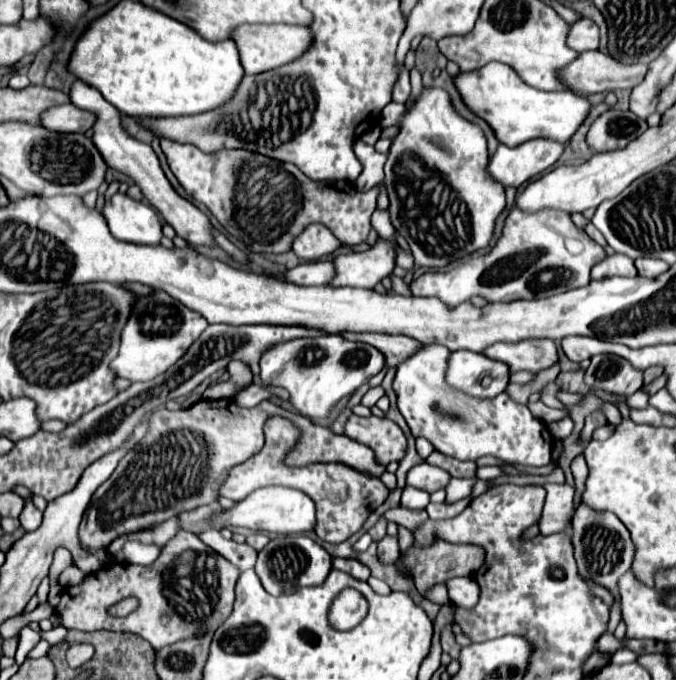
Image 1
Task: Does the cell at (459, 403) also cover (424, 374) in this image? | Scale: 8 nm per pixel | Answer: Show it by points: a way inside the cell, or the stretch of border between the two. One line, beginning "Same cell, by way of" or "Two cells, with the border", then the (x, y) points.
Same cell, by way of (439, 392)

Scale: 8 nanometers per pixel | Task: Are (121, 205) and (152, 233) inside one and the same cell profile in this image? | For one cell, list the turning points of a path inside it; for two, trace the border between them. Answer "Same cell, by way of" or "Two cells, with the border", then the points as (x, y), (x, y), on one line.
Same cell, by way of (138, 218)

